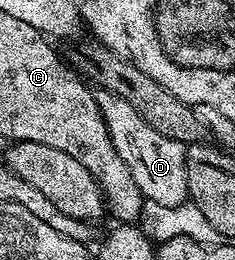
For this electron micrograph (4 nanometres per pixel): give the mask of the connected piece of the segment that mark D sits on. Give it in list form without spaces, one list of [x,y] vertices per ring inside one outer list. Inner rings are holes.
[[[100,91],[97,99],[99,101],[99,109],[103,115],[103,121],[109,130],[109,138],[113,142],[121,162],[125,162],[125,166],[129,166],[129,174],[133,174],[135,185],[143,191],[144,197],[150,203],[160,204],[169,210],[178,209],[182,205],[179,203],[188,199],[187,149],[185,145],[173,138],[165,138],[165,134],[157,134],[157,130],[153,130],[153,126],[149,126],[149,122],[145,122],[141,118],[141,114],[137,114],[137,110],[133,110],[133,106],[129,106],[129,102],[125,102],[125,98],[121,98],[112,92]]]

